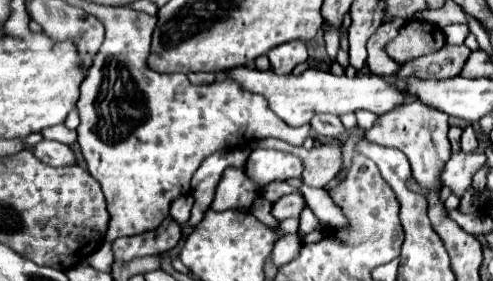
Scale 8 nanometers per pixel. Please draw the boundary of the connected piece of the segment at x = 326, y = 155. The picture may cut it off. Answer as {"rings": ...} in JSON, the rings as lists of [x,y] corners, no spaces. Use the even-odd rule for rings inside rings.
{"rings":[[[262,139],[262,141],[256,143],[256,147],[280,149],[280,151],[288,151],[288,153],[294,153],[294,155],[302,157],[302,161],[306,165],[306,173],[302,175],[302,181],[310,187],[328,185],[342,167],[342,147],[344,147],[344,143],[340,139],[324,141],[320,147],[310,149],[310,151],[306,151],[304,147],[294,147],[286,141],[278,141],[278,139]]]}

